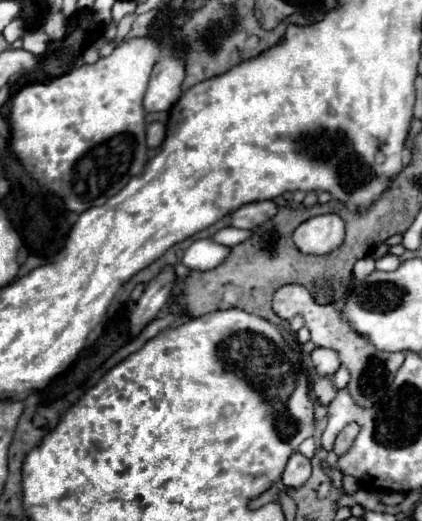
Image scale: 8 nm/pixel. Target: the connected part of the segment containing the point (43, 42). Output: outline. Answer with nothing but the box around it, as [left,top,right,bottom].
[22,28,50,58]

